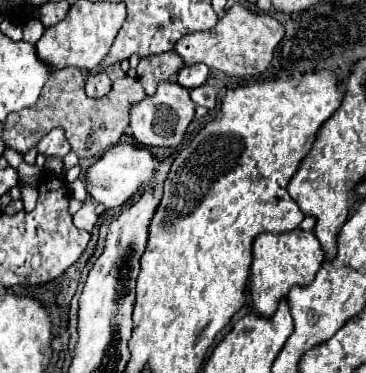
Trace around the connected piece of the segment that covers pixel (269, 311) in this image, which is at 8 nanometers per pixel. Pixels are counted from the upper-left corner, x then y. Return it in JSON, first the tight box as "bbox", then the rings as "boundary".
{"bbox":[250,228,324,316],"boundary":[[[300,228],[280,234],[280,236],[260,234],[254,240],[252,254],[254,254],[254,262],[252,262],[250,294],[252,294],[256,310],[262,316],[272,316],[276,312],[278,302],[290,292],[292,286],[310,284],[324,262],[324,250],[318,238],[312,232],[302,232]]]}

